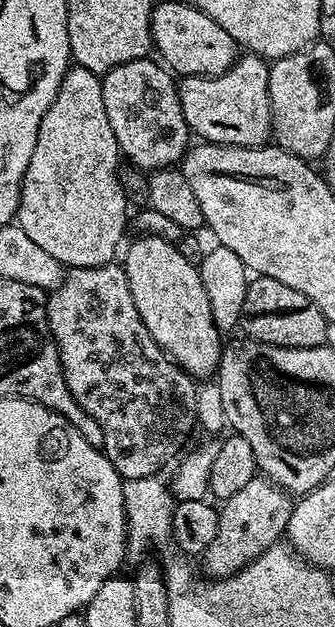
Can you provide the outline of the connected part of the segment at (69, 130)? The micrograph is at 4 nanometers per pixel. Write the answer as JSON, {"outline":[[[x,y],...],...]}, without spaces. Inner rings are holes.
{"outline":[[[82,66],[72,67],[43,120],[39,124],[35,152],[31,152],[31,164],[21,181],[21,199],[17,205],[16,221],[21,230],[59,260],[66,268],[95,268],[114,261],[117,245],[125,234],[125,193],[117,179],[119,151],[115,132],[107,120],[107,108],[103,108],[101,78]]]}

